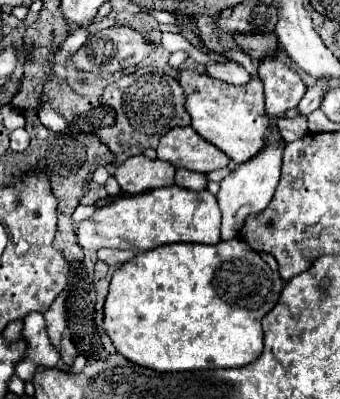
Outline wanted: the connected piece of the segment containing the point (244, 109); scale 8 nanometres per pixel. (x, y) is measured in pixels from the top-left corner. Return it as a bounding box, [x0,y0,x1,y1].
[178,70,268,164]

